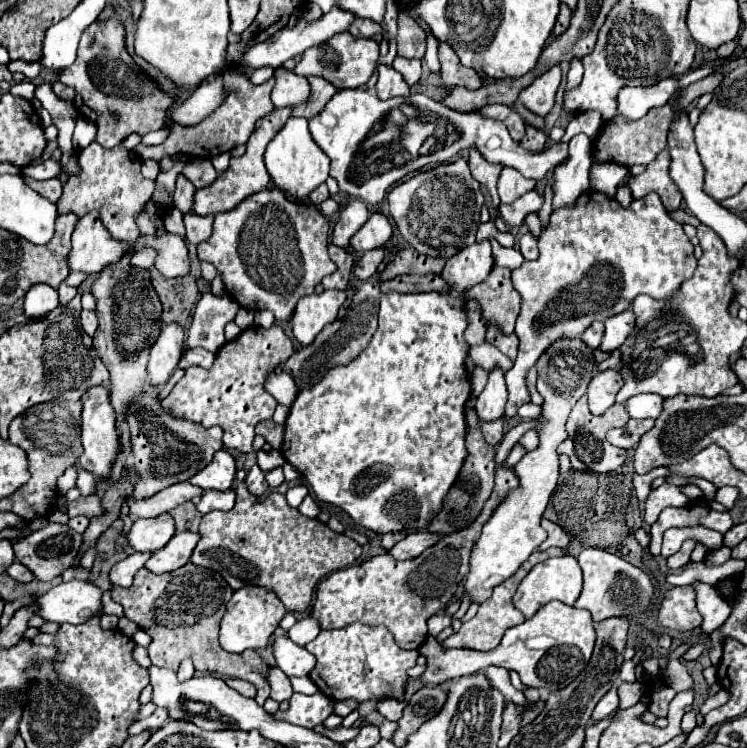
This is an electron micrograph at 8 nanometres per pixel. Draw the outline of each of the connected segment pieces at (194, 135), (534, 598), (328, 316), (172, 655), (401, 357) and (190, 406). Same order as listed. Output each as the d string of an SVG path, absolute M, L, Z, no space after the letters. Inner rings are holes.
M233 71L225 73L223 77L225 77L225 85L231 89L231 93L213 115L209 115L203 123L199 123L195 127L171 125L171 135L167 137L165 143L156 146L139 143L133 148L133 152L138 154L142 160L152 159L157 162L165 155L175 155L175 153L193 155L199 159L211 159L211 157L217 157L221 153L235 149L237 145L245 145L255 129L255 123L261 117L267 117L275 109L275 105L271 103L271 91L275 87L275 77L271 77L269 81L261 83L261 85L253 85L249 79L237 77Z
M563 555L563 557L553 557L547 559L539 565L535 565L529 575L521 581L515 597L513 597L513 605L527 617L531 619L543 605L547 605L549 601L563 601L565 605L573 605L581 593L583 587L583 575L581 575L581 567L577 565L577 559L571 555Z
M323 291L321 295L307 295L297 303L291 325L293 335L301 345L313 343L317 333L337 319L339 307L345 303L345 291Z
M187 563L181 569L163 575L155 575L149 569L141 569L135 575L135 581L129 589L125 587L111 589L111 597L113 601L123 605L125 617L151 635L153 643L149 645L147 651L153 665L161 665L177 673L181 661L189 657L195 663L197 671L203 673L209 671L251 681L257 689L254 699L263 706L271 691L265 681L265 661L255 651L243 651L239 655L229 653L221 649L217 641L219 623L223 619L225 605L231 595L233 589L217 571L197 567L193 563Z
M481 241L481 243L473 243L469 249L461 249L461 253L457 253L457 257L451 257L447 261L447 265L441 271L441 277L453 287L451 293L397 293L397 291L389 291L381 295L381 307L379 307L379 329L375 331L369 347L351 363L341 365L337 369L331 369L321 383L313 385L311 389L303 389L299 391L295 403L291 405L289 417L285 421L285 441L281 447L283 457L305 477L305 481L309 483L309 487L313 489L315 497L319 501L331 503L341 507L357 525L375 531L375 533L401 533L401 531L423 531L427 529L427 525L437 517L437 513L443 509L443 501L449 493L449 489L455 485L455 481L459 479L461 467L467 459L467 447L465 447L465 401L471 395L471 383L465 371L465 357L469 351L469 345L463 339L463 331L467 327L467 317L463 313L463 299L461 293L481 281L487 279L487 275L493 269L493 255L491 255L491 243L489 241Z
M275 323L269 329L249 327L217 351L211 369L189 367L171 393L161 399L161 407L173 419L187 419L203 427L219 425L225 431L223 443L227 449L249 453L253 451L253 425L271 419L277 407L277 401L265 389L267 375L285 363L293 353L293 341L285 335L281 325Z

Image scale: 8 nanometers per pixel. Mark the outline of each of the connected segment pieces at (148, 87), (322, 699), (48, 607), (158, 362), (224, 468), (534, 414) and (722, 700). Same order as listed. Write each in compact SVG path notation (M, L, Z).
M117 19L97 21L83 33L81 45L77 49L77 61L69 69L61 71L59 81L75 89L75 109L79 115L89 117L91 121L97 121L99 129L107 129L107 127L115 125L121 133L121 139L125 139L131 133L145 135L149 131L161 129L165 125L167 109L173 103L173 99L167 97L165 93L161 93L159 87L135 65L135 61L131 59L131 55L125 49L125 31Z
M295 693L291 697L291 707L287 711L278 710L274 717L279 721L289 721L293 725L315 729L317 725L323 725L323 721L331 713L331 701L323 693L315 693L311 697Z
M69 581L53 587L39 597L39 615L55 623L83 623L91 617L103 615L103 591L89 581Z
M177 323L165 325L165 329L161 331L159 339L155 341L149 353L149 363L147 363L149 385L159 389L169 381L183 355L183 341L185 341L185 331L181 329L181 325Z
M221 449L215 453L213 461L201 469L197 475L193 475L189 481L201 489L217 489L227 491L233 485L235 479L235 459L229 451Z
M527 403L519 409L519 419L521 421L531 421L531 419L537 419L541 415L541 405L535 405L535 403Z
M719 689L719 693L715 693L715 695L711 695L707 701L705 701L705 705L703 705L703 715L707 715L709 711L713 711L713 709L717 709L717 707L723 707L727 701L729 701L729 693L727 693L727 689Z

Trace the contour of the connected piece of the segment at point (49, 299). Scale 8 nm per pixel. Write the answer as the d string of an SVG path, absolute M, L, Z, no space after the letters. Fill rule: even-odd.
M39 283L27 291L23 309L29 319L41 319L41 317L49 315L57 305L59 305L57 289L53 289L47 283Z

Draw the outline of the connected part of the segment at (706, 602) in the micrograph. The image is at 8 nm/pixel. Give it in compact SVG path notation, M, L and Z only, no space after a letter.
M695 581L695 583L691 583L691 587L697 593L697 609L703 615L701 633L711 635L717 627L721 627L725 623L725 619L731 613L731 607L713 585L705 585L701 581Z

